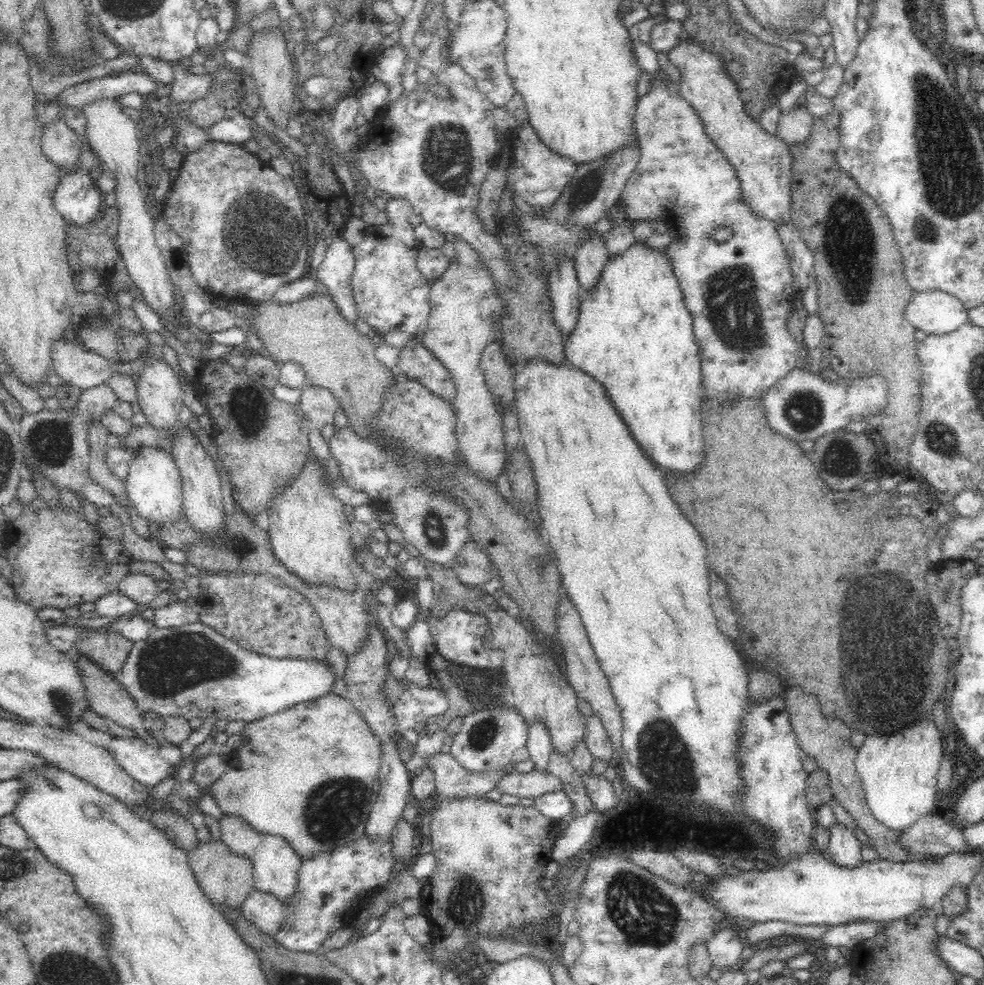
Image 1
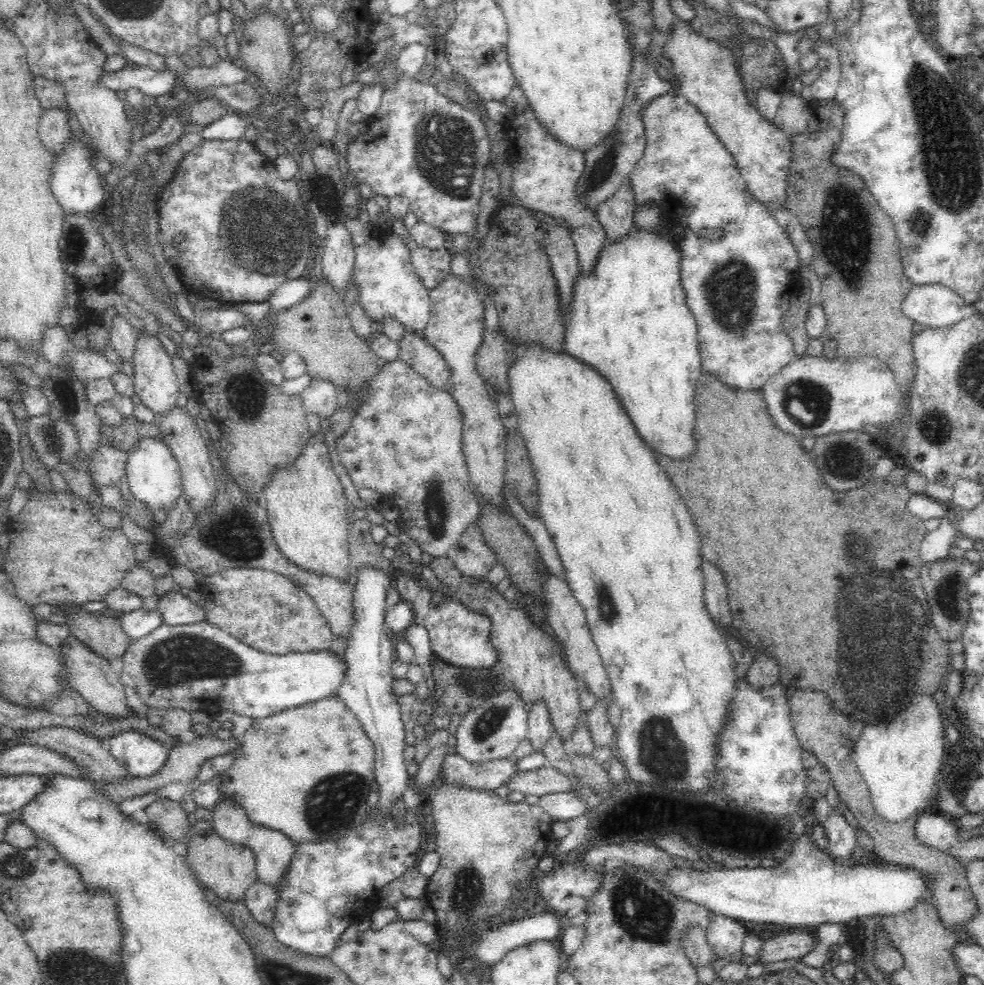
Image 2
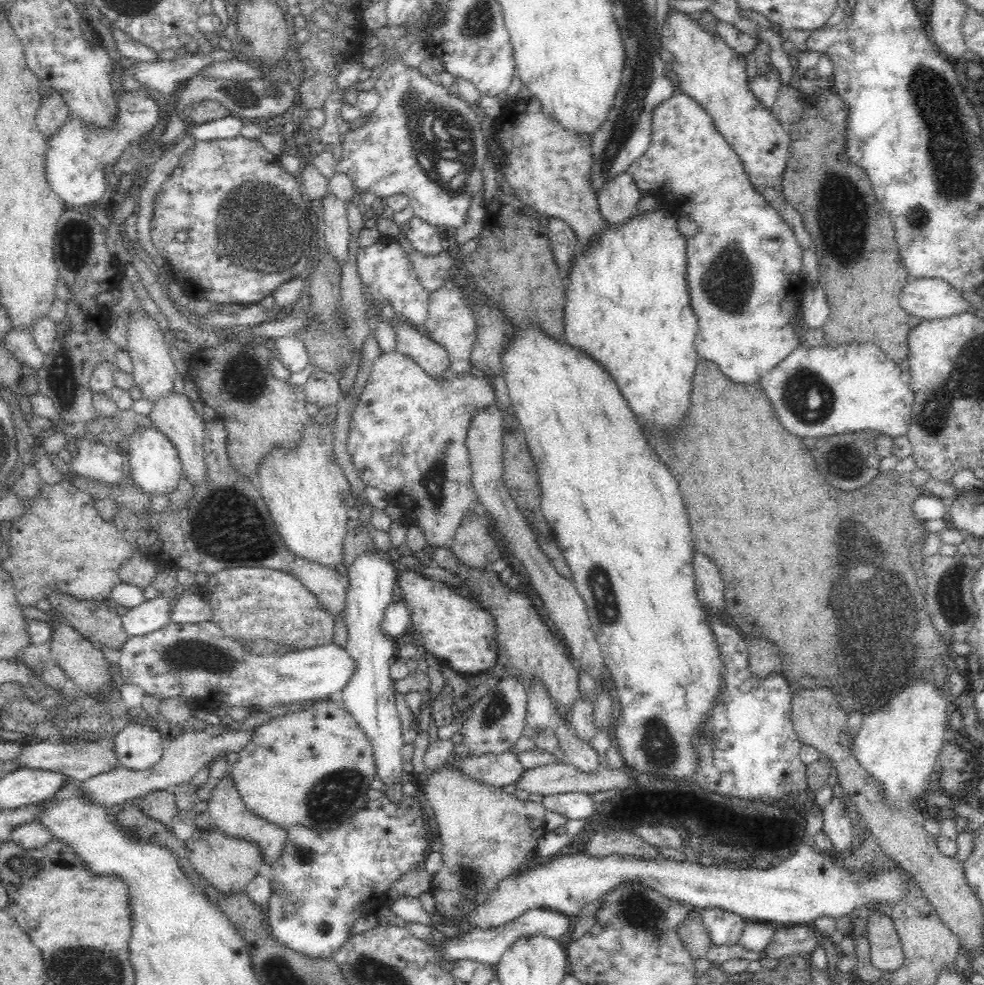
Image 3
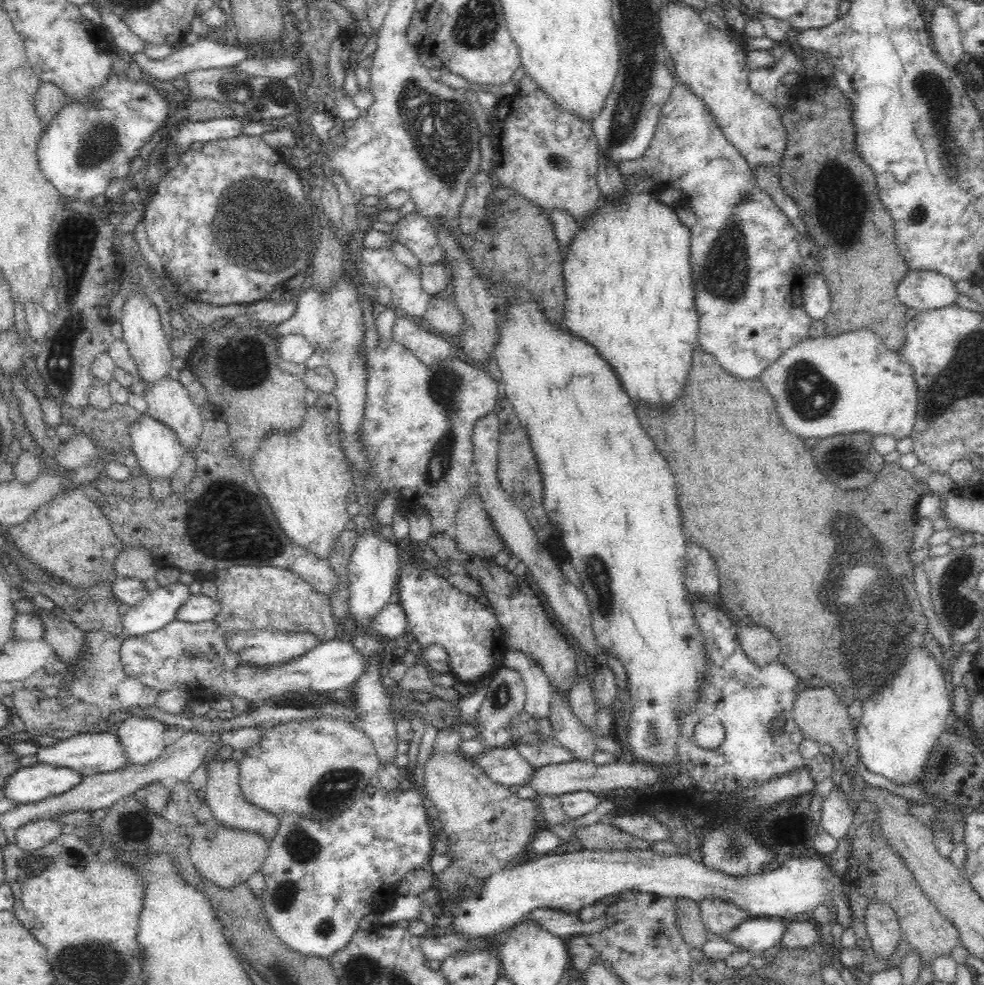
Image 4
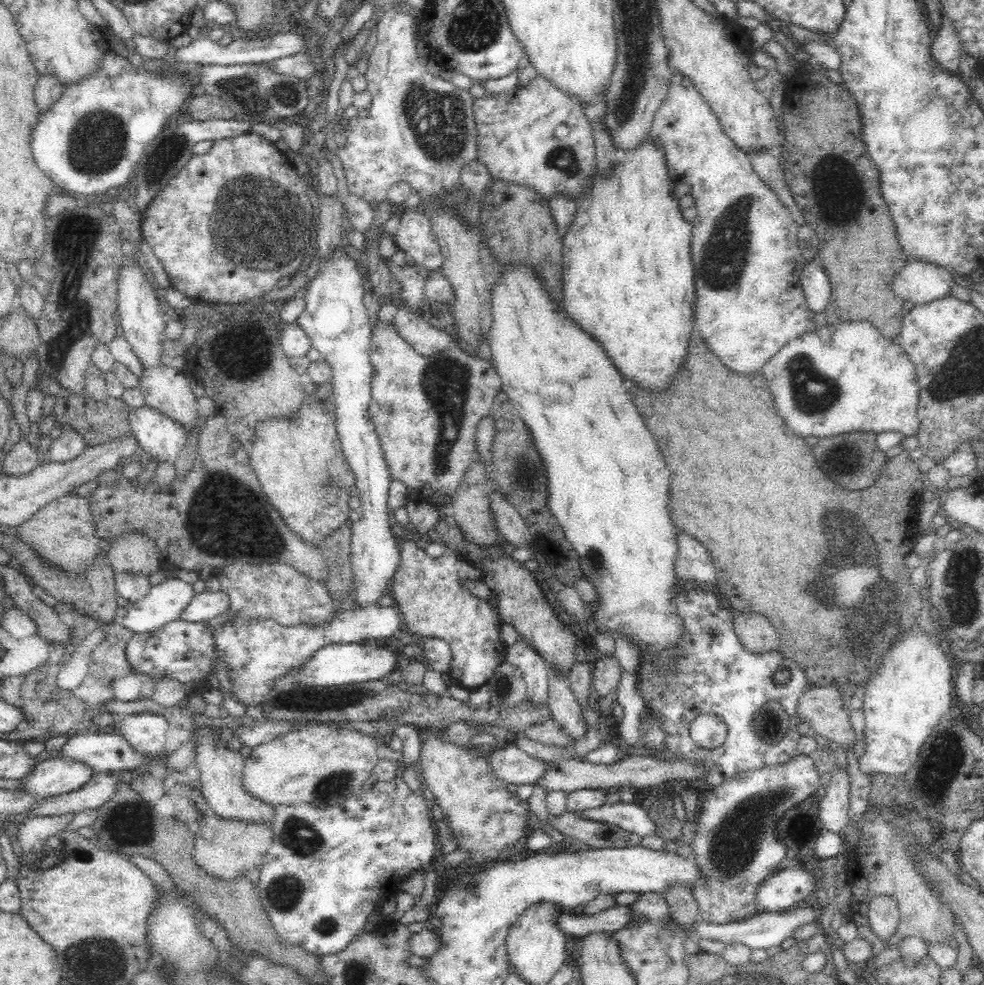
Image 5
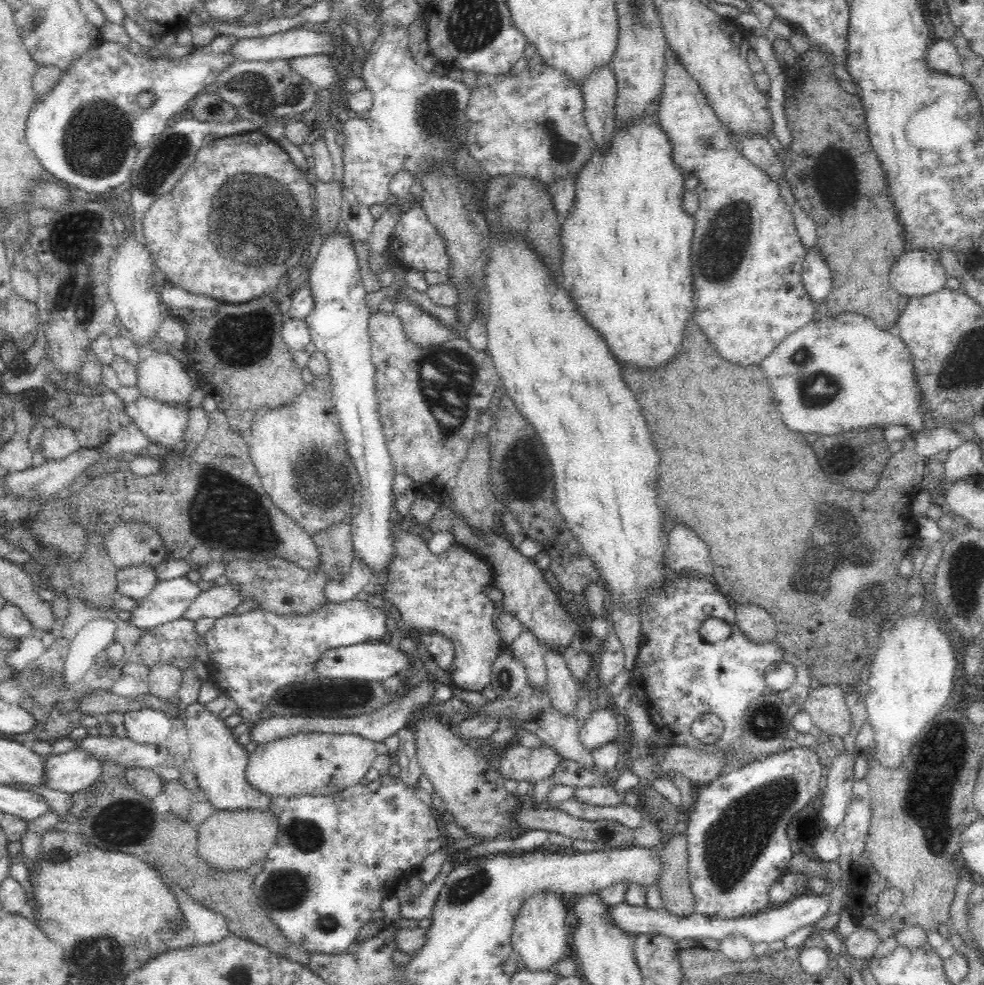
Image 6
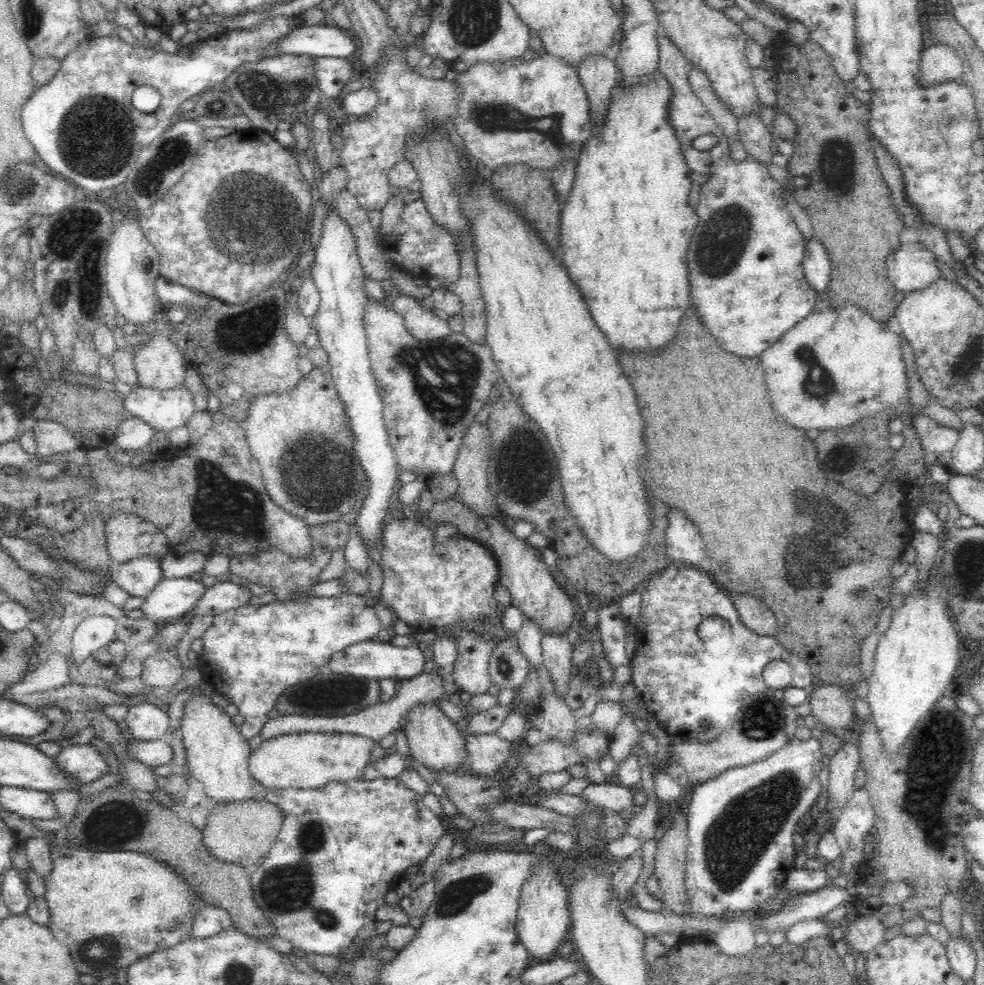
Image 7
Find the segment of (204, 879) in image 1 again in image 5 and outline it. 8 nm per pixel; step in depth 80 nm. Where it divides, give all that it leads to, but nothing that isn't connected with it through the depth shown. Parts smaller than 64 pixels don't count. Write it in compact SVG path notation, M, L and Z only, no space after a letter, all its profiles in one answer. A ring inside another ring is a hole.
M204 814L199 820L192 856L194 862L208 876L222 882L244 878L248 871L261 866L267 850L272 844L273 830L266 823L248 823L222 819L214 814Z

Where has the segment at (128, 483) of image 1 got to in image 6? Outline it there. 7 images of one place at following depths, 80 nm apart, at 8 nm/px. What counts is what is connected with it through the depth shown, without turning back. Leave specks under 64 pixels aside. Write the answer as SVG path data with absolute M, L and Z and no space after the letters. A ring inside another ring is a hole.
M141 396L136 402L126 404L128 419L147 438L150 443L162 445L169 452L176 451L176 446L184 438L189 412L169 404Z

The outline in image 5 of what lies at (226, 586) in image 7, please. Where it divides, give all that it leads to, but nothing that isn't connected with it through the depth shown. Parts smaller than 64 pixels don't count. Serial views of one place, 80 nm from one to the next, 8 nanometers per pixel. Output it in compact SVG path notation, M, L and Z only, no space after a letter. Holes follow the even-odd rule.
M218 591L196 593L188 606L184 606L180 619L188 622L209 621L228 610L228 594Z

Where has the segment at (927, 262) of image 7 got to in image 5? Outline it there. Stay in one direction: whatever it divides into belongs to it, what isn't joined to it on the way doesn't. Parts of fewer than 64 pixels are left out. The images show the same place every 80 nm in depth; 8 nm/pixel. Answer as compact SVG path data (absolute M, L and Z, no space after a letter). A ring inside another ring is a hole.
M908 259L893 280L893 291L903 301L923 305L950 296L953 274L938 265Z

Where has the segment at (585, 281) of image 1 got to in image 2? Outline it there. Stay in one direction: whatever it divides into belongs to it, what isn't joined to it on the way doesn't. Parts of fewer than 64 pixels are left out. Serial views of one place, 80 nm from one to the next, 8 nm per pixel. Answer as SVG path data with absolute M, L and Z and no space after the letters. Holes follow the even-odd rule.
M530 107L522 113L512 113L510 117L506 117L503 130L504 138L508 140L507 157L512 166L511 194L519 198L526 209L538 211L548 216L550 221L566 224L572 231L579 275L591 273L600 251L607 244L607 238L604 227L597 219L597 213L578 204L576 182L584 170L585 154L552 137L538 123Z

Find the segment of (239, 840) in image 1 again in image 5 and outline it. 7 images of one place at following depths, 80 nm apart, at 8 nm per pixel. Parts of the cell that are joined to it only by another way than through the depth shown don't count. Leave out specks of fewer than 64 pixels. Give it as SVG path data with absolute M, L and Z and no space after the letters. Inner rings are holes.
M209 725L204 729L198 729L193 734L193 738L197 740L195 764L201 778L202 794L209 806L209 810L211 810L212 814L222 819L246 821L248 823L266 823L271 826L275 817L275 808L264 801L256 800L256 797L252 797L242 786L245 758L238 751L228 749L218 739L209 737L208 740L204 740L204 734L209 729L214 734L217 728Z

